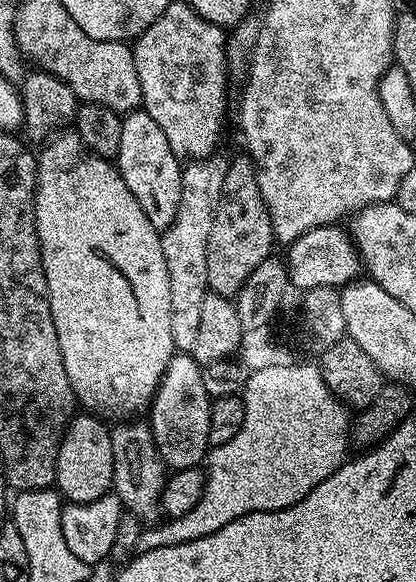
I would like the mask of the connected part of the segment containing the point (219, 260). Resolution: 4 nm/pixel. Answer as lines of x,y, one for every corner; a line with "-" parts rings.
248,156
230,161
225,167
223,192
215,212
215,224
211,224
211,240
207,240
207,284
210,291
233,298
243,288
247,276
263,264
273,253
275,239
271,228
271,216
259,192
257,167

